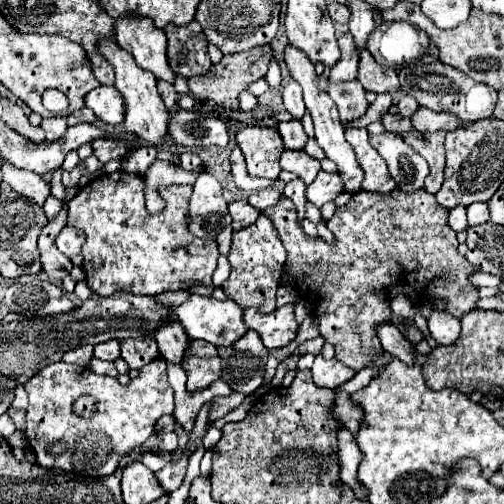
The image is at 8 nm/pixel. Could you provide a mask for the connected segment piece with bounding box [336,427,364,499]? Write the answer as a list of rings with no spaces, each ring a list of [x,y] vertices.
[[[338,427],[338,461],[340,461],[340,479],[350,485],[358,499],[364,499],[364,489],[356,481],[356,469],[358,461],[362,459],[362,453],[358,445],[354,443],[352,433],[346,427]]]

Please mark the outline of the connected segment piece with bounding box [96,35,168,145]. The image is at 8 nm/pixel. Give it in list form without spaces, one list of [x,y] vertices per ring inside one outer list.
[[[100,35],[96,41],[96,51],[108,59],[108,63],[114,67],[114,87],[120,91],[124,99],[124,129],[132,131],[144,141],[150,141],[150,145],[158,145],[166,137],[166,125],[168,125],[168,109],[162,103],[162,97],[156,91],[156,77],[150,75],[150,71],[144,71],[134,63],[134,57],[116,45],[110,35]]]

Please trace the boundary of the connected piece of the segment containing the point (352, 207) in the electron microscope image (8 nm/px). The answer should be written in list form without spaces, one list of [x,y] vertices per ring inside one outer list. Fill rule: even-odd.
[[[394,189],[390,195],[360,191],[352,195],[328,221],[328,229],[336,235],[334,247],[308,237],[300,229],[290,199],[282,199],[264,213],[274,221],[288,251],[290,285],[312,305],[320,335],[334,345],[336,359],[354,371],[364,369],[374,355],[382,353],[376,325],[390,319],[390,297],[404,293],[414,303],[440,297],[448,301],[446,311],[458,319],[472,311],[478,301],[478,291],[468,281],[468,271],[474,271],[474,267],[456,251],[458,239],[448,227],[448,211],[424,189],[414,193]]]

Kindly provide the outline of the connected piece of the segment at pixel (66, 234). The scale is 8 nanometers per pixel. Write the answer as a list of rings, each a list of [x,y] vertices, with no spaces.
[[[64,227],[60,231],[60,235],[56,237],[56,247],[66,255],[66,257],[74,257],[80,253],[80,247],[84,243],[84,233],[76,231],[72,227]]]

